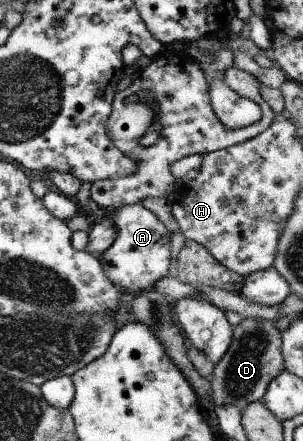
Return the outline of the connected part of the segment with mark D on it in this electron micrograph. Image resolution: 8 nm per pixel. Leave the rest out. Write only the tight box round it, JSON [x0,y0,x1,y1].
[211,317,284,412]

